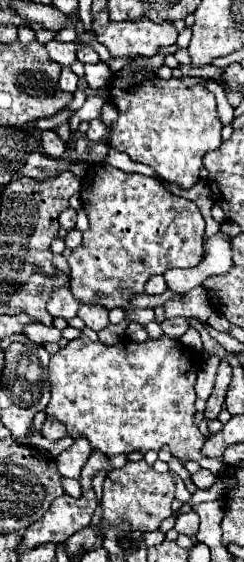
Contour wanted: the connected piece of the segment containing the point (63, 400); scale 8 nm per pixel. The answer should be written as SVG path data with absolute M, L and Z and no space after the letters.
M82 335L50 357L48 375L50 375L52 397L44 411L48 417L62 421L68 429L68 435L86 437L94 449L100 449L106 455L132 453L132 451L148 453L148 451L160 451L162 445L168 445L174 457L196 461L214 475L218 475L218 471L222 471L226 463L222 459L210 459L202 455L201 449L205 437L192 419L196 413L194 381L202 365L204 361L200 353L190 351L186 345L182 345L182 341L172 339L168 335L162 335L160 339L146 339L144 343L124 337L110 347L100 341L94 343L86 335Z

